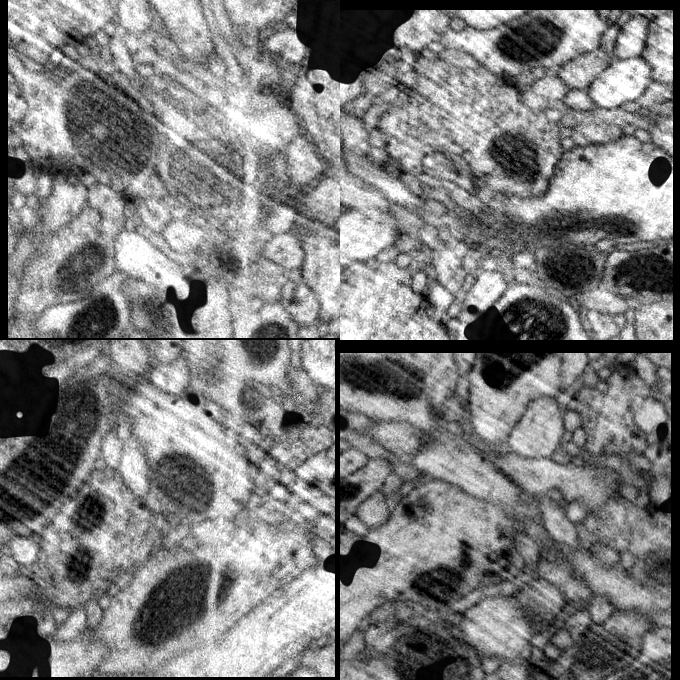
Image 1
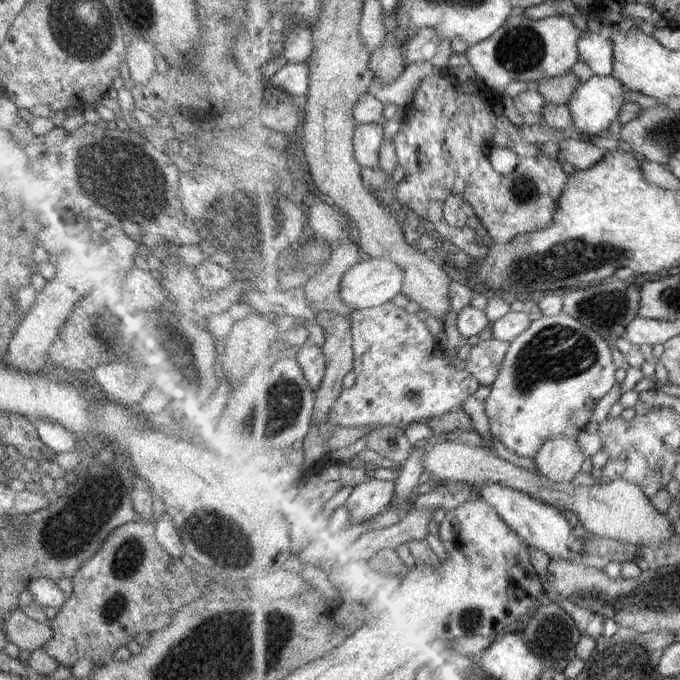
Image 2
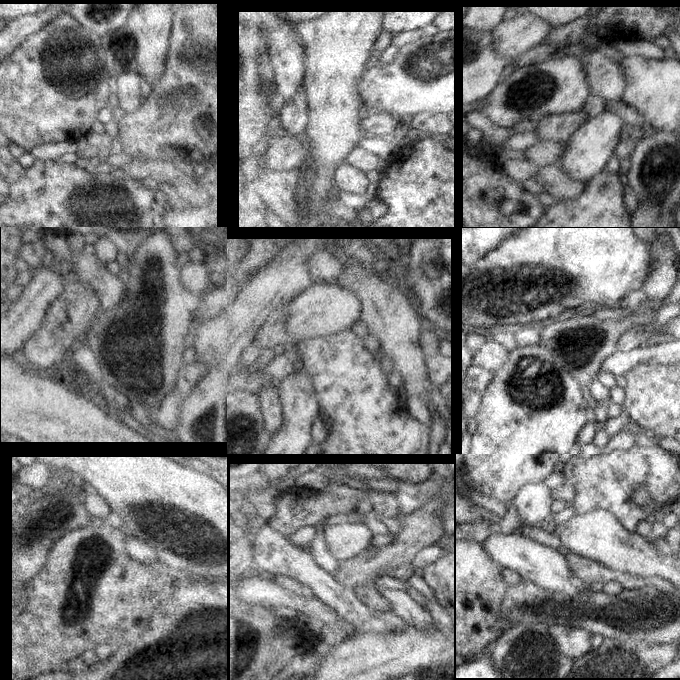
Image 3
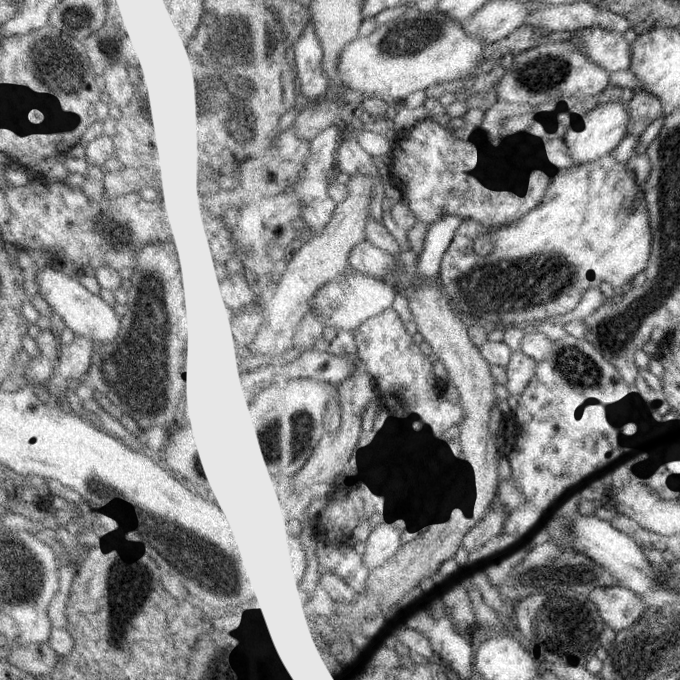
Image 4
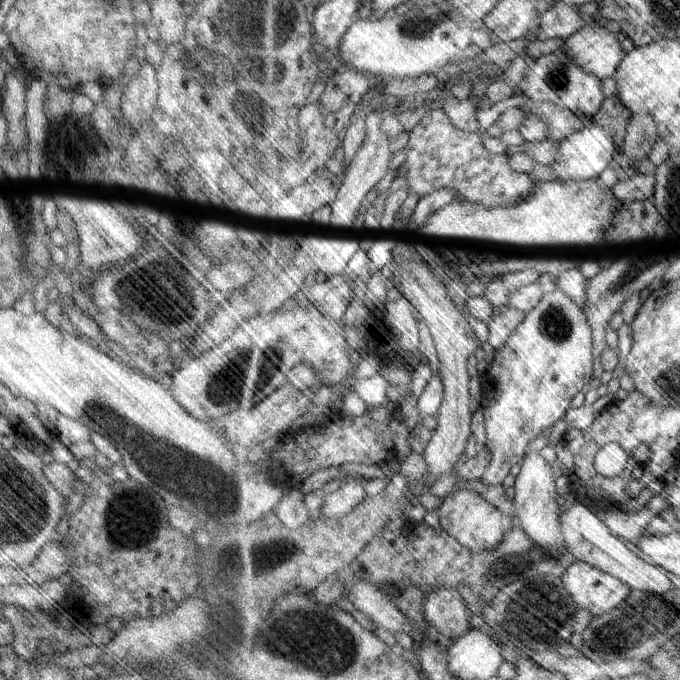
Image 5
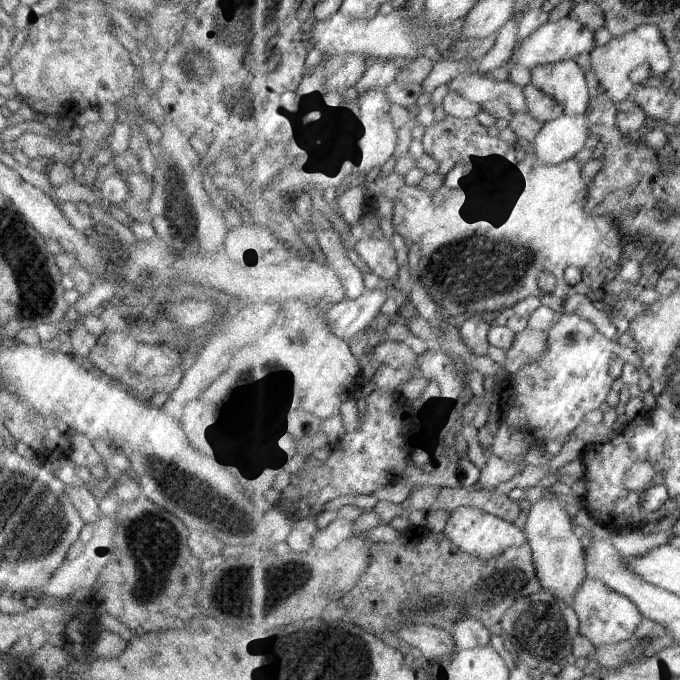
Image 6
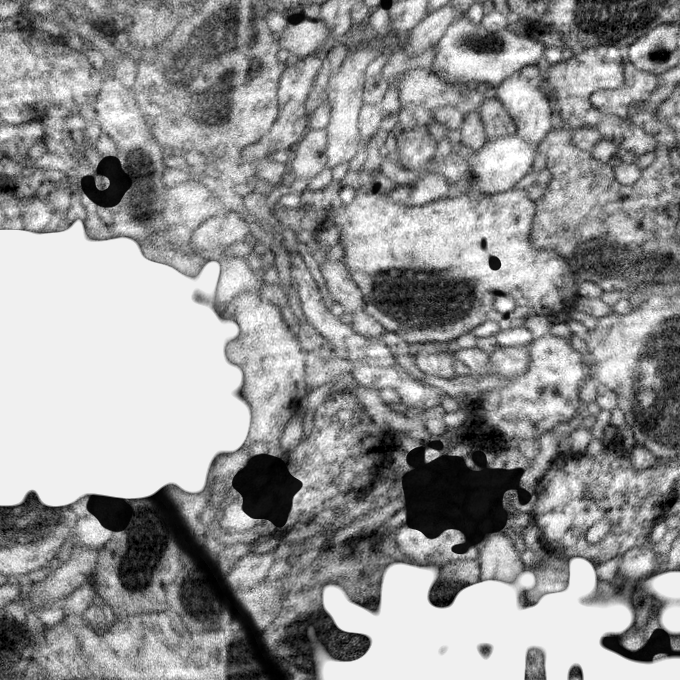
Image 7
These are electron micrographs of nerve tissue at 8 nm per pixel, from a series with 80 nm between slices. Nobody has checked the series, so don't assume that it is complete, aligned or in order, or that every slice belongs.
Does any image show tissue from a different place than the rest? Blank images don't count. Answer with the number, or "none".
none

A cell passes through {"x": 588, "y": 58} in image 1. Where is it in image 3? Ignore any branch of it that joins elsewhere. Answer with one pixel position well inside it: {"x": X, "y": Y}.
{"x": 557, "y": 127}

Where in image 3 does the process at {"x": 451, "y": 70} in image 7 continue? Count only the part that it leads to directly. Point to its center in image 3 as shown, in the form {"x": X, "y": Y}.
{"x": 607, "y": 78}

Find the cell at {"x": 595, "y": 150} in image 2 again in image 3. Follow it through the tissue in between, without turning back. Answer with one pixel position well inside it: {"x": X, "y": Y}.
{"x": 556, "y": 182}

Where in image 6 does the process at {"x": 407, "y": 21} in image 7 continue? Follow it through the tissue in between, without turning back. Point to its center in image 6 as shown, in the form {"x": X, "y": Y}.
{"x": 451, "y": 3}

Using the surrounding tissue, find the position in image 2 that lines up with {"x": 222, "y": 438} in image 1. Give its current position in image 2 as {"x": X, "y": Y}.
{"x": 256, "y": 503}

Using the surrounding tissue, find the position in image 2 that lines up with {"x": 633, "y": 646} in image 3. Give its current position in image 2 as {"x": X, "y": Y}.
{"x": 647, "y": 631}

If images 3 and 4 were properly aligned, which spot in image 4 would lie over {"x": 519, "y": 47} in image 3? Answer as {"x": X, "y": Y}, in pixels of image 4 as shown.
{"x": 521, "y": 26}

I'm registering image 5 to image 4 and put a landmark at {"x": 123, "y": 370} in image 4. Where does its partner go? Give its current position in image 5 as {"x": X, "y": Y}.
{"x": 147, "y": 295}

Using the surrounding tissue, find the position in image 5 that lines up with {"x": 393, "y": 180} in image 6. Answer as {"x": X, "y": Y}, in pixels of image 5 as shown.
{"x": 384, "y": 190}

